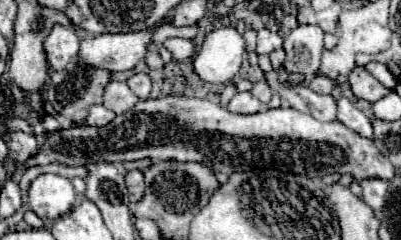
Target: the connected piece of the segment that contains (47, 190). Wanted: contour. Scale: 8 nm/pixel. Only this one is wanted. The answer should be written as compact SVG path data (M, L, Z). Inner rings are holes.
M41 174L29 186L29 208L41 220L55 220L71 210L77 200L77 192L69 178L57 174Z

